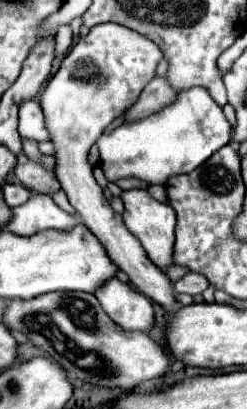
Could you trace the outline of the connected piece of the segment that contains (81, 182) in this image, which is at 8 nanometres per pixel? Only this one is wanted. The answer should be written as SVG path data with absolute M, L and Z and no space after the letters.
M116 23L96 25L86 37L80 37L64 57L60 69L44 87L40 105L50 141L54 145L54 173L62 183L62 189L68 195L70 205L76 209L80 221L98 235L110 259L114 259L114 263L130 277L132 285L148 299L162 305L168 315L174 315L180 309L180 303L174 297L172 281L148 259L140 241L128 233L122 215L114 213L110 207L102 187L92 175L92 165L88 163L90 147L116 117L120 117L132 103L136 103L140 91L154 79L160 59L160 47L148 37Z

